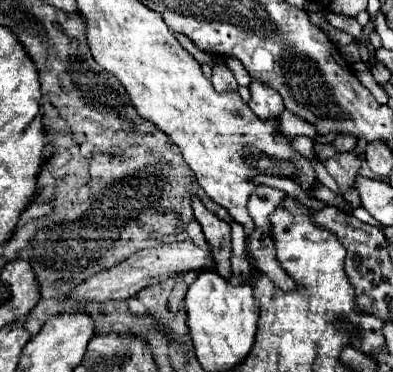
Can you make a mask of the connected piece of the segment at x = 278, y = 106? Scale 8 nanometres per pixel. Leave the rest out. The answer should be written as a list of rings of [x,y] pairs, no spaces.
[[[251,82],[249,86],[251,90],[251,100],[249,100],[249,108],[255,112],[257,118],[261,120],[269,120],[269,118],[279,118],[281,112],[285,110],[283,100],[279,94],[275,94],[273,88],[265,86],[263,82]]]

